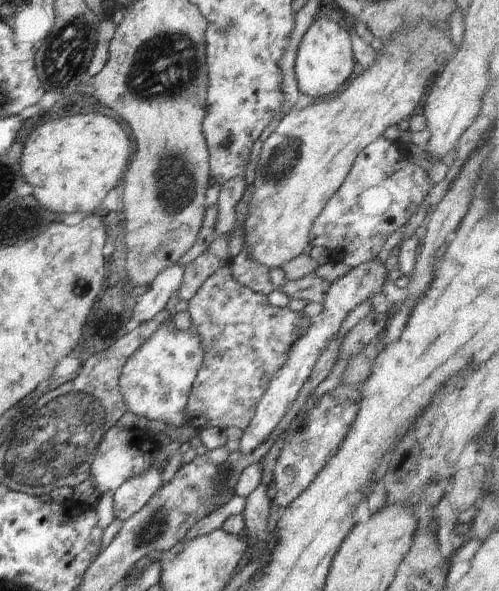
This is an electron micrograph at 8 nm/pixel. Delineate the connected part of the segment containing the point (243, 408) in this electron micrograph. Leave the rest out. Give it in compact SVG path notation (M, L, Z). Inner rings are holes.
M229 264L216 270L216 274L212 274L212 277L200 286L198 293L189 300L187 311L192 318L191 328L198 334L204 346L204 362L198 370L190 390L188 404L184 408L187 421L184 425L189 424L198 432L210 428L226 430L232 427L244 431L256 415L256 406L268 388L270 378L288 362L288 352L306 335L311 320L306 318L302 311L294 312L289 307L274 308L270 306L264 294L240 286L232 278Z

